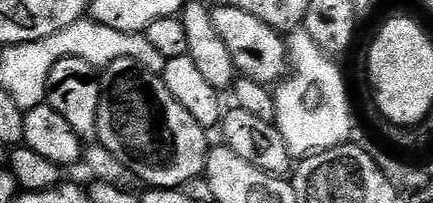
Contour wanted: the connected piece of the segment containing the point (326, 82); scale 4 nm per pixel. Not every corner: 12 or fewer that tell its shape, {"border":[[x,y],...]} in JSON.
{"border":[[286,37],[274,124],[301,159],[351,140],[339,62]]}

